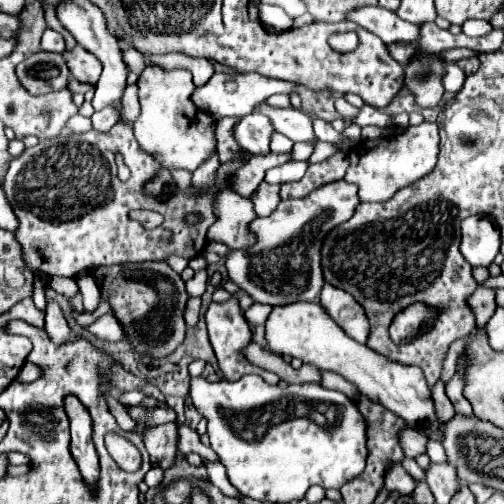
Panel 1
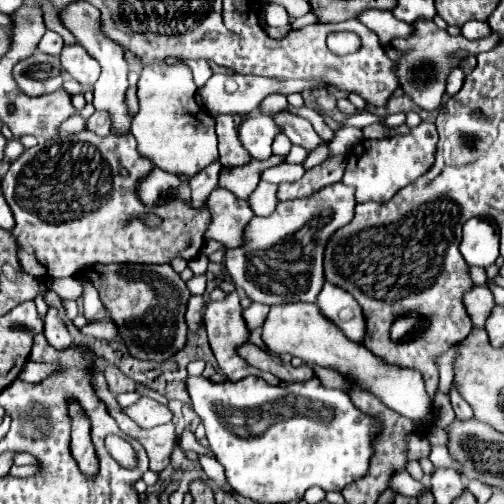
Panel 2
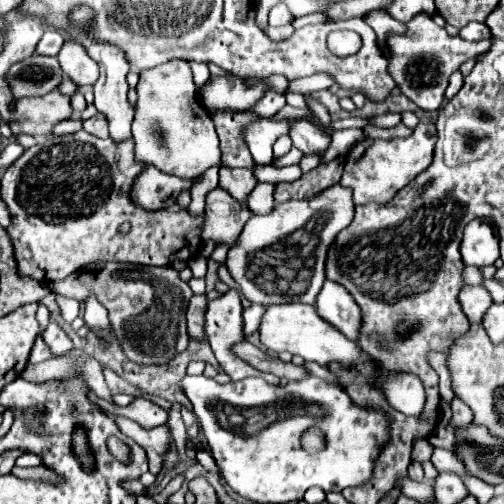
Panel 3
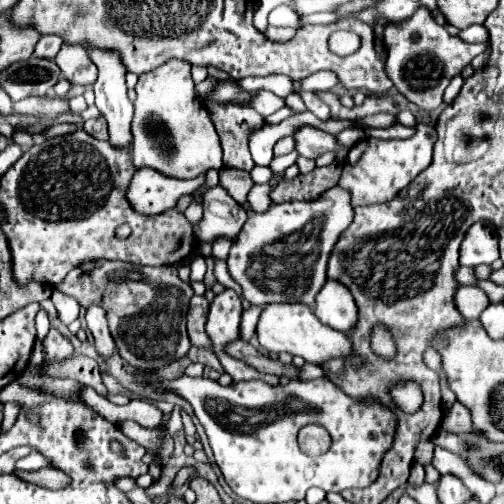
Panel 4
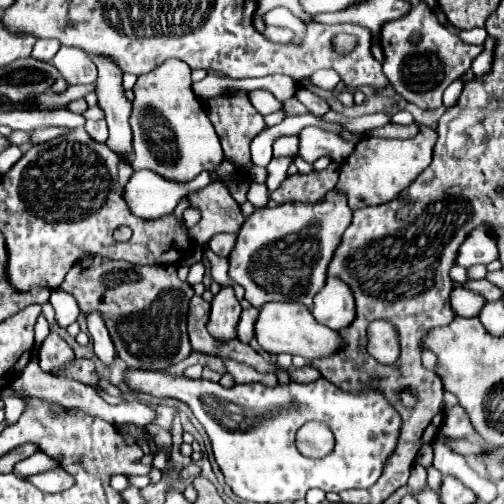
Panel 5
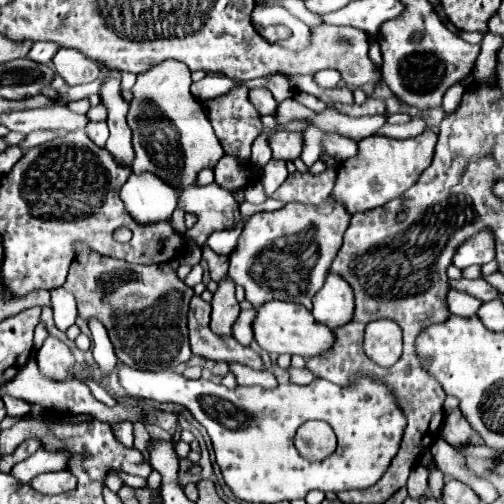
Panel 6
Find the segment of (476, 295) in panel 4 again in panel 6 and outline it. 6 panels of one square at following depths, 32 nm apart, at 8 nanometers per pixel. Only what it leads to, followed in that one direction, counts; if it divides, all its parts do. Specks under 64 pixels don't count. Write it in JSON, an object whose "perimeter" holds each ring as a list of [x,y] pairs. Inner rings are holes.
{"perimeter":[[[450,290],[448,292],[448,306],[450,306],[452,314],[458,314],[458,316],[474,316],[478,312],[478,308],[482,306],[482,300],[474,298],[468,292]]]}

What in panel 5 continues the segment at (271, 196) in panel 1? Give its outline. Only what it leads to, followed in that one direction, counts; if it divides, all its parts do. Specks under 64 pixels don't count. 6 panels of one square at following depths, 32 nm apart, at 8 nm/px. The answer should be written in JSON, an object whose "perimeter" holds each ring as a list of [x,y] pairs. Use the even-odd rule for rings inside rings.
{"perimeter":[[[252,182],[250,190],[248,190],[248,202],[256,208],[256,210],[264,210],[268,204],[270,196],[268,196],[268,188],[264,184],[256,184]]]}

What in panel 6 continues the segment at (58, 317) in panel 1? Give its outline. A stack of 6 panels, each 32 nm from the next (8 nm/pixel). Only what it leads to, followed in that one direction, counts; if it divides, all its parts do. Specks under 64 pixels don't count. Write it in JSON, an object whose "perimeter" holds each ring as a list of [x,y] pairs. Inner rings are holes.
{"perimeter":[[[48,336],[36,354],[36,362],[38,368],[44,372],[44,376],[64,380],[72,376],[74,354],[62,340],[58,340],[56,336]]]}

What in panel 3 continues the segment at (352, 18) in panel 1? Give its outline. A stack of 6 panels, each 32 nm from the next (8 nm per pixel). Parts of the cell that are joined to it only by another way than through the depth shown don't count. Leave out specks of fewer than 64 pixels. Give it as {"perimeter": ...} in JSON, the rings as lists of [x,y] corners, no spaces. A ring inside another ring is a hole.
{"perimeter":[[[372,10],[364,14],[364,22],[376,32],[380,44],[386,44],[392,32],[404,32],[404,26],[406,26],[406,24],[400,24],[398,20],[392,20],[392,16],[388,16],[384,10]]]}

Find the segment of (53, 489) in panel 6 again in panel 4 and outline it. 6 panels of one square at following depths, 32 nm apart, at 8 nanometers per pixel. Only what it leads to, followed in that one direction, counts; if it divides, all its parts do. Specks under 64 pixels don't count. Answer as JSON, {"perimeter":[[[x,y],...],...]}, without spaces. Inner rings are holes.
{"perimeter":[[[46,468],[46,470],[36,470],[35,472],[15,471],[18,478],[28,480],[28,482],[36,482],[40,486],[48,486],[48,488],[60,488],[68,484],[68,476],[62,474],[60,470],[54,468]]]}

